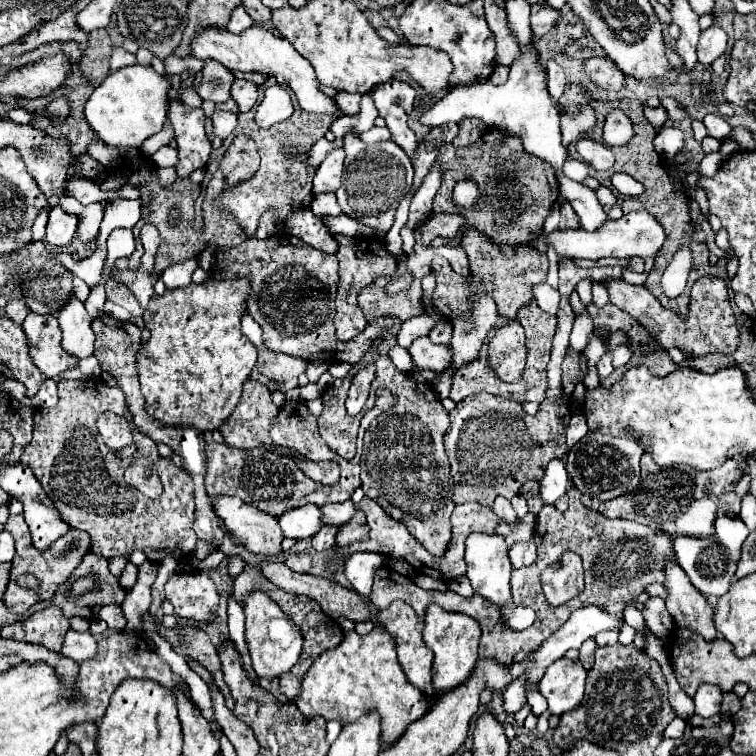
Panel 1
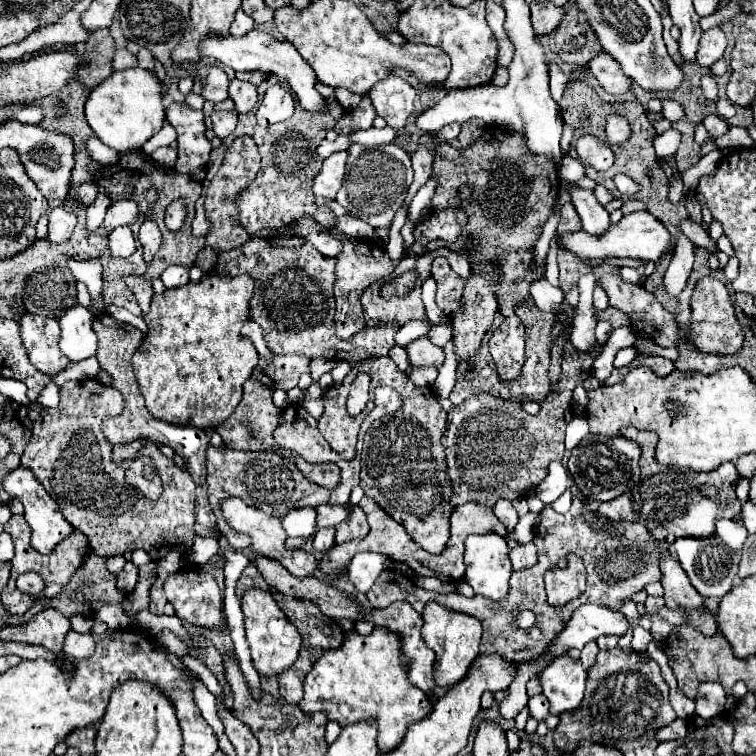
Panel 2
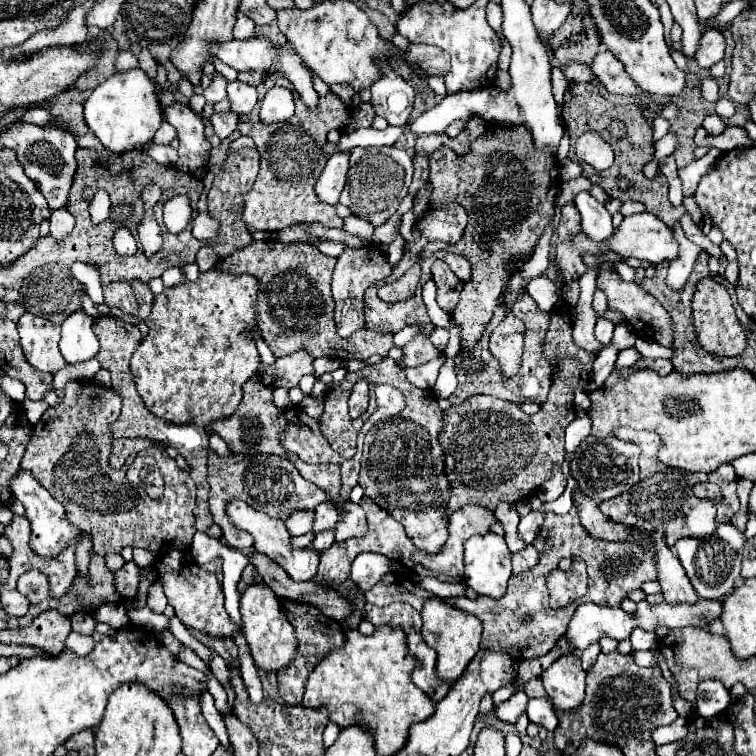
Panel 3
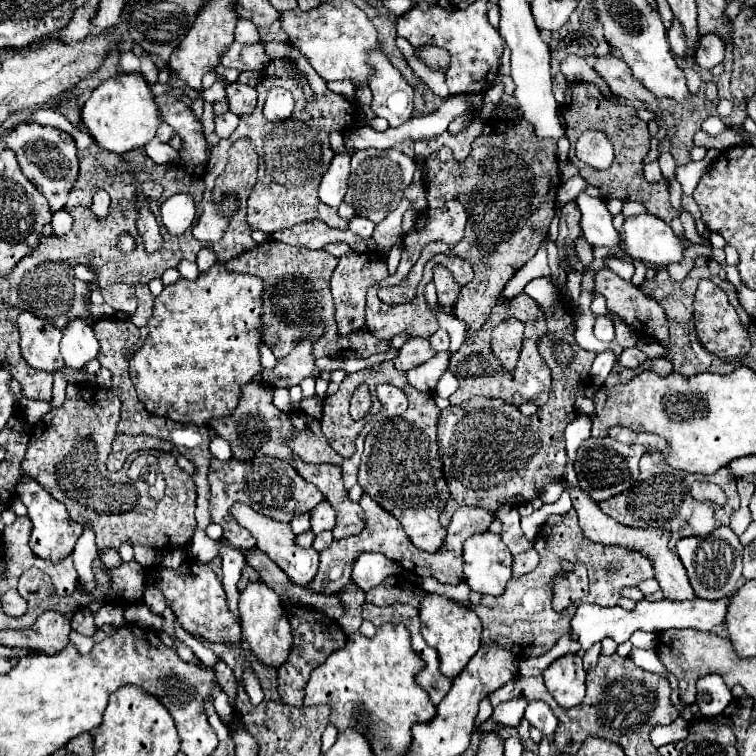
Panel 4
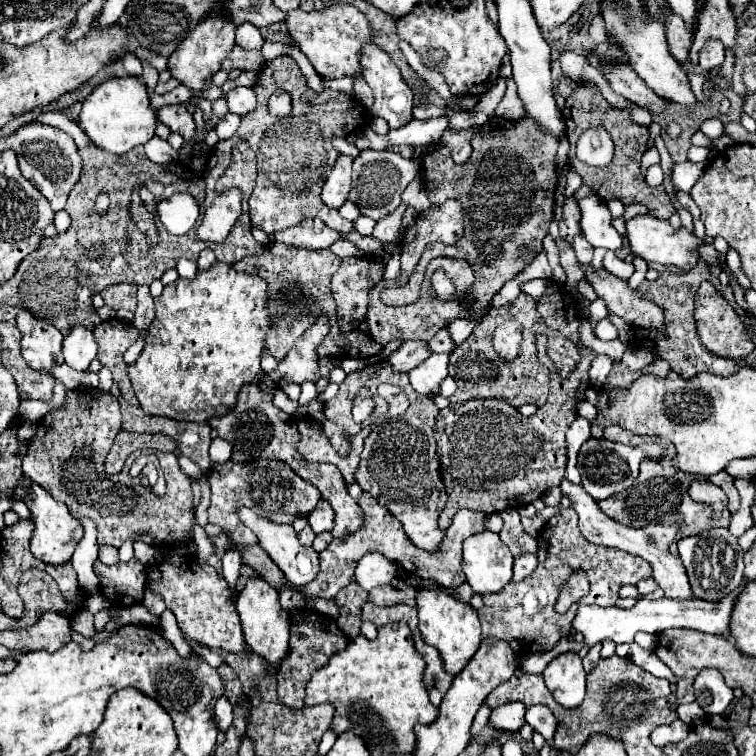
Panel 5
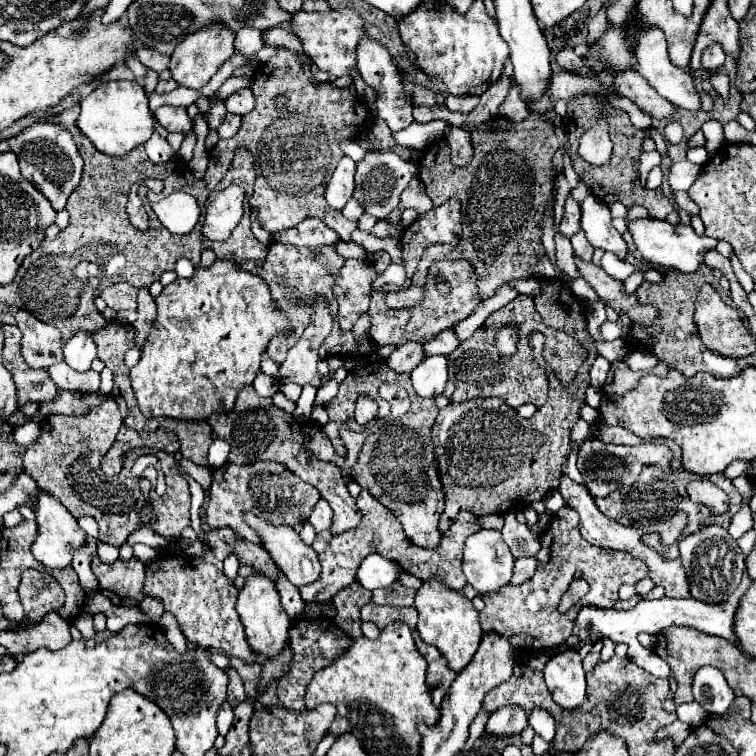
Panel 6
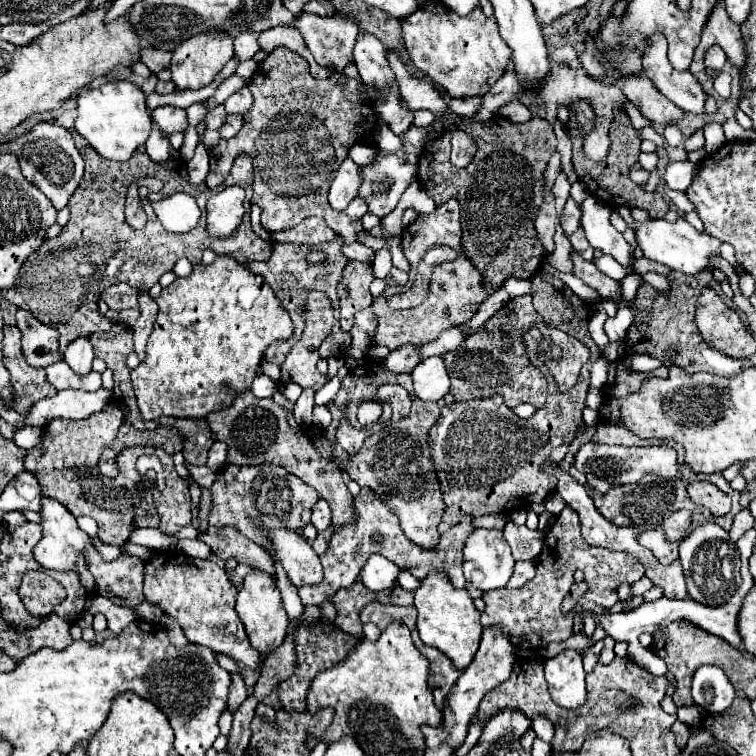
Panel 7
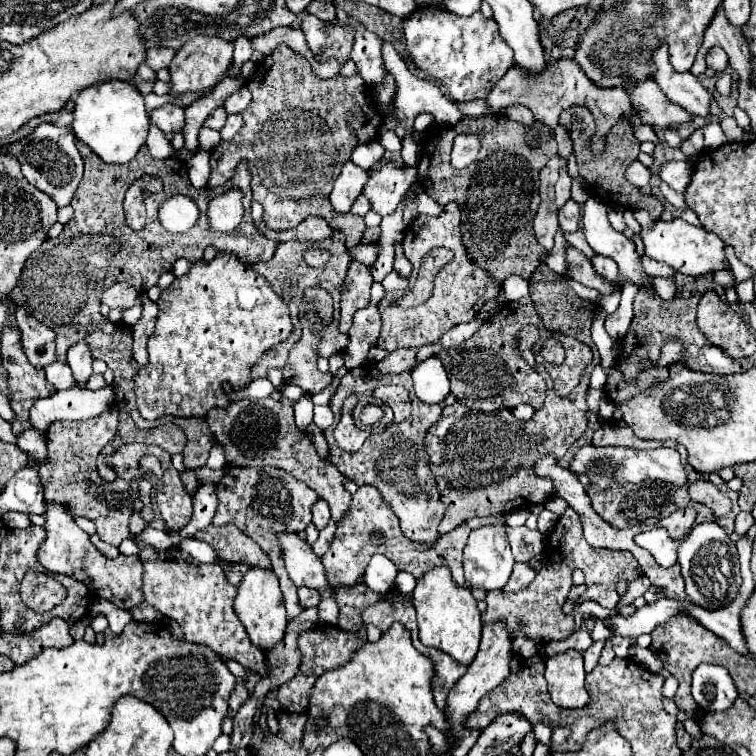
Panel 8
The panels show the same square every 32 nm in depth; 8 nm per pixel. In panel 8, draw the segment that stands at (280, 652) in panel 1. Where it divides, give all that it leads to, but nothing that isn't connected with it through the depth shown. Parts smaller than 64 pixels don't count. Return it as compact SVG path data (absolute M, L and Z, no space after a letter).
M254 566L242 576L238 594L234 598L234 612L240 618L240 622L244 624L254 646L258 646L262 650L270 650L284 638L288 616L286 616L278 576L274 574L274 570L264 570L260 566Z

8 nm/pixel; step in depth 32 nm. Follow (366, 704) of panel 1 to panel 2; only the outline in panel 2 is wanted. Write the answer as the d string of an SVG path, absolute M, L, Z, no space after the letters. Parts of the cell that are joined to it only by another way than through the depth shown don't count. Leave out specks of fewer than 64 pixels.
M376 628L368 636L360 636L356 630L350 630L344 638L344 644L336 650L326 652L312 668L312 672L306 676L304 682L304 698L298 704L306 712L326 712L328 720L338 722L342 728L360 720L376 722L378 724L378 750L380 754L392 752L394 746L400 746L400 742L406 736L406 730L410 724L426 718L432 712L432 700L418 690L408 680L408 666L402 660L402 640L396 632L390 632L388 628Z

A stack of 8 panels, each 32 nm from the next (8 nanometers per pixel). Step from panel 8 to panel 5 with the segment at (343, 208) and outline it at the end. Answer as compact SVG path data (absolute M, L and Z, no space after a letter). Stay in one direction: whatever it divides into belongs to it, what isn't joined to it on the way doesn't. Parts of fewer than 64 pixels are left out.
M340 156L332 174L324 182L322 200L330 208L340 208L348 200L350 190L352 190L352 158Z

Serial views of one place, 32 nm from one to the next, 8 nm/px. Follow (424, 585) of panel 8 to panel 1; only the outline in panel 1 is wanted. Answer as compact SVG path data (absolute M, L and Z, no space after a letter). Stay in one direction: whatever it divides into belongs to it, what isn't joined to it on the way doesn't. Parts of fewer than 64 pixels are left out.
M430 604L424 614L424 642L434 652L434 666L432 666L432 680L436 690L452 690L454 686L460 686L466 682L476 666L478 660L478 642L480 642L480 624L466 616L456 612L446 612L438 604Z

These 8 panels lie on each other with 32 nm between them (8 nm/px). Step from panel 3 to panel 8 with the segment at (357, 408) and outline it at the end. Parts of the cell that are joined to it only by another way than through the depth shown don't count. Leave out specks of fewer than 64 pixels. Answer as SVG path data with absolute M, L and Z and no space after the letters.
M366 406L366 408L362 410L362 414L360 414L360 420L362 420L362 424L372 426L372 424L376 424L382 416L384 416L384 412L382 412L380 406Z

